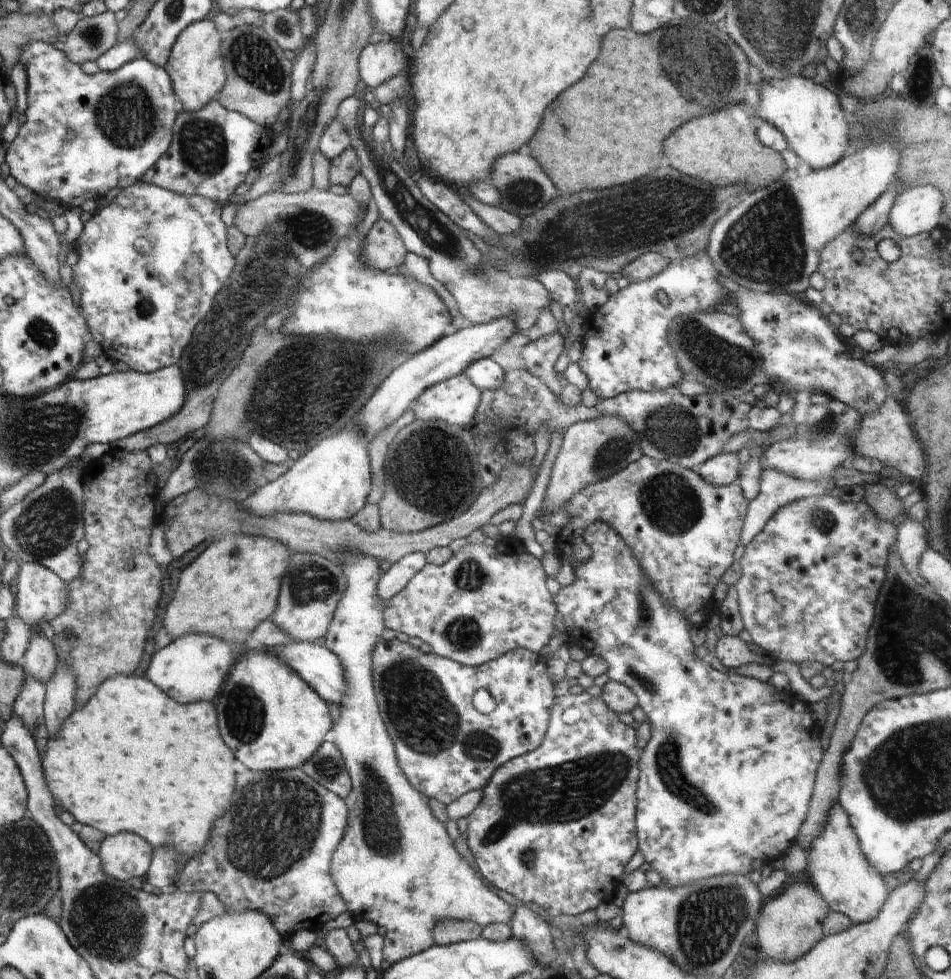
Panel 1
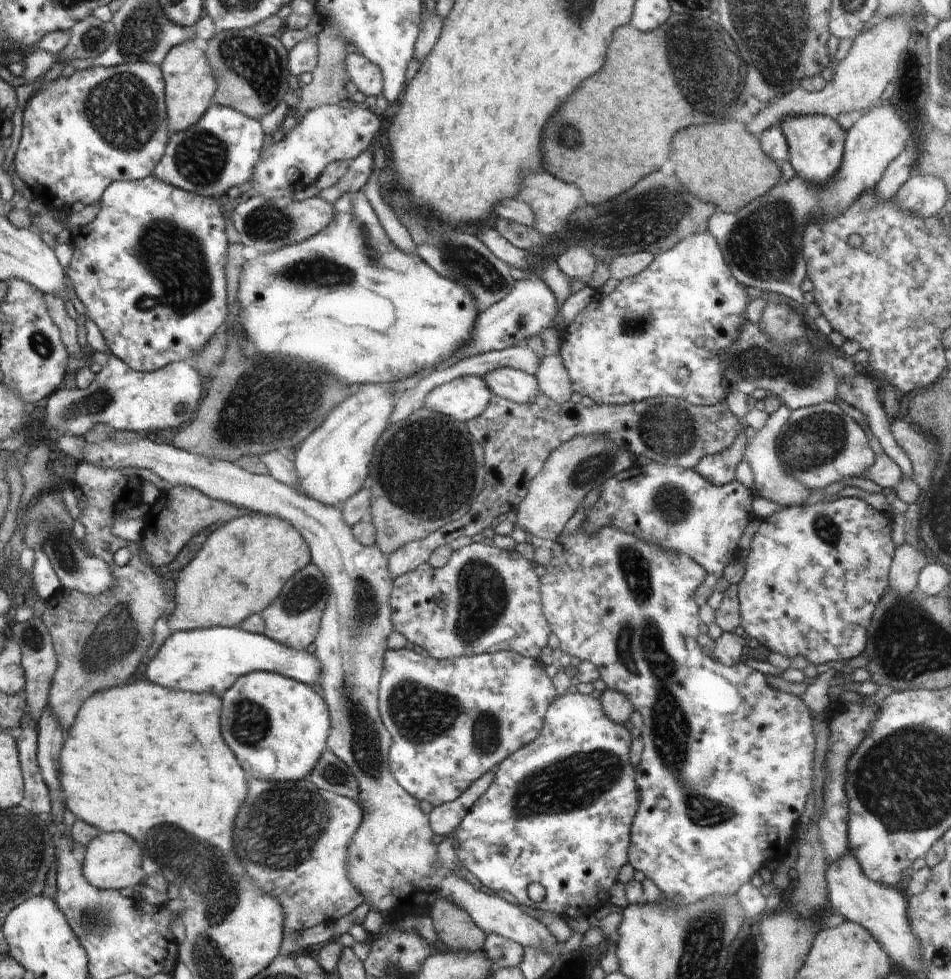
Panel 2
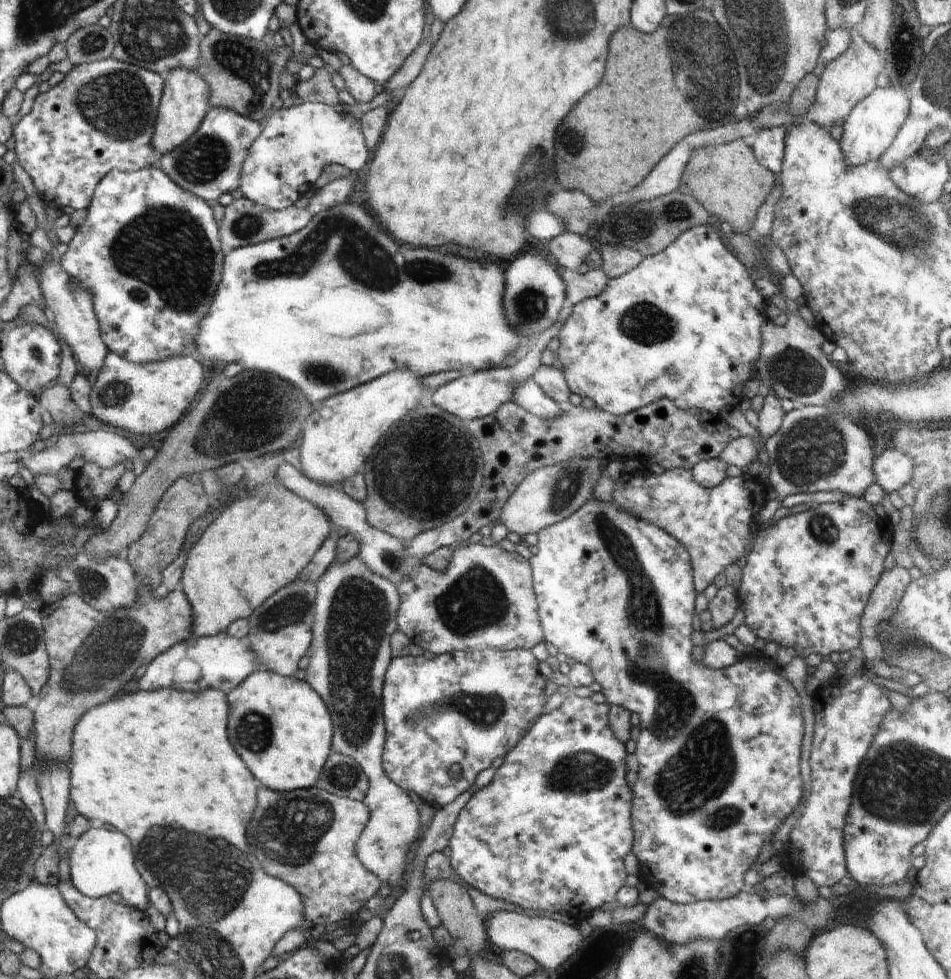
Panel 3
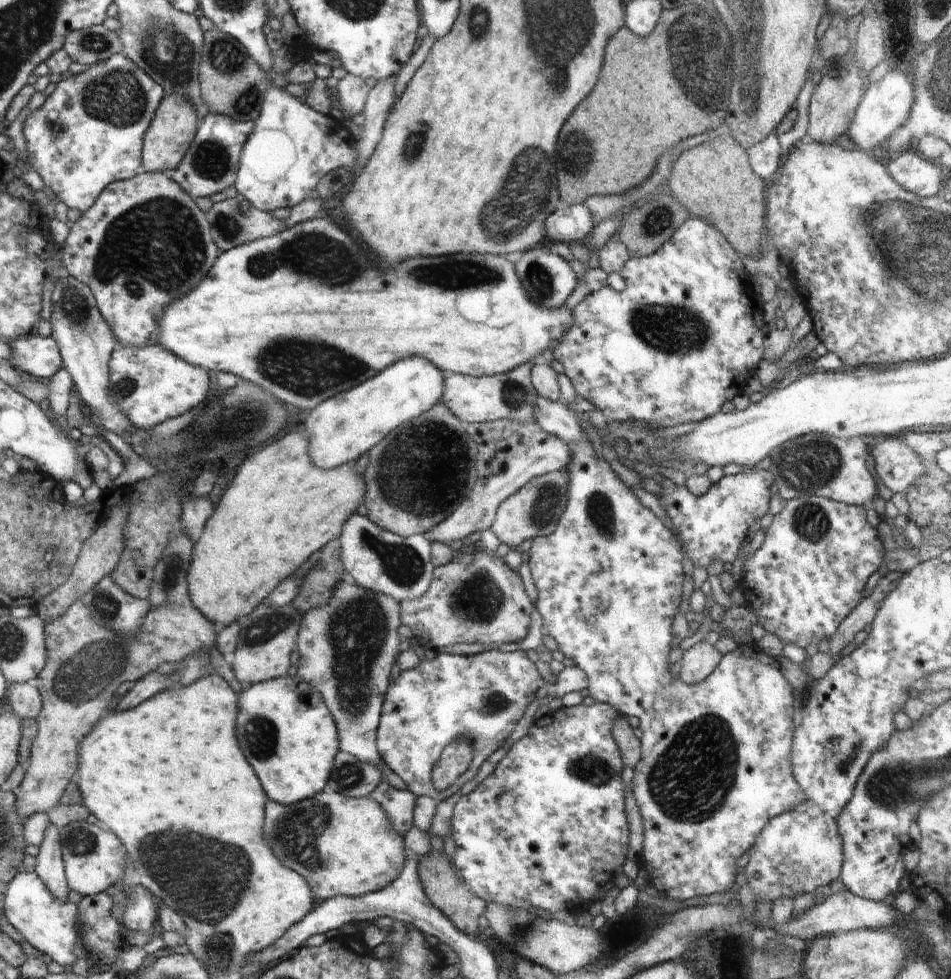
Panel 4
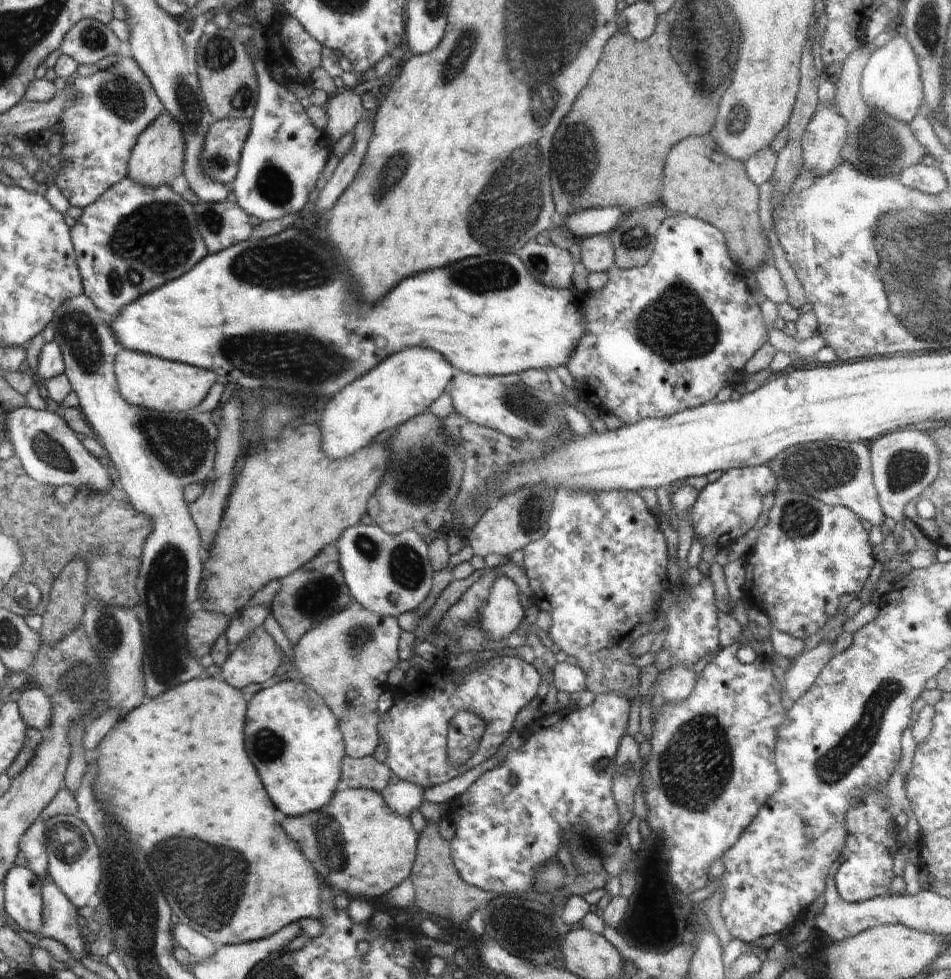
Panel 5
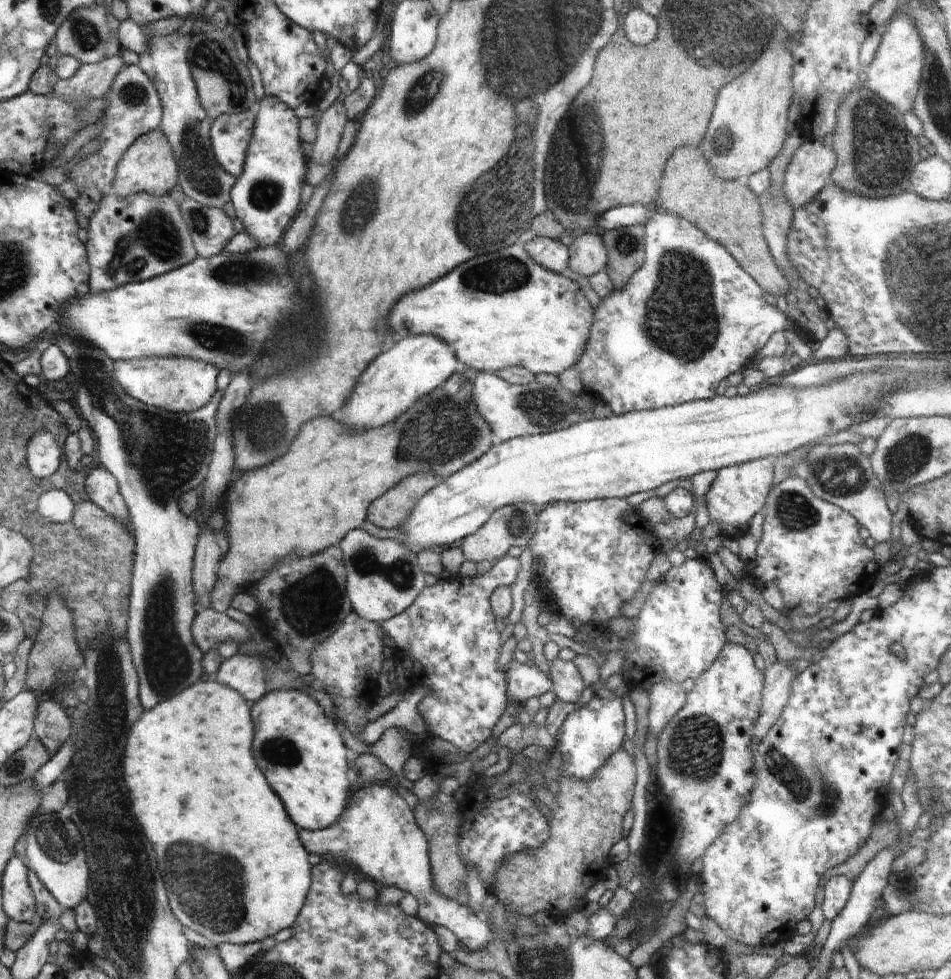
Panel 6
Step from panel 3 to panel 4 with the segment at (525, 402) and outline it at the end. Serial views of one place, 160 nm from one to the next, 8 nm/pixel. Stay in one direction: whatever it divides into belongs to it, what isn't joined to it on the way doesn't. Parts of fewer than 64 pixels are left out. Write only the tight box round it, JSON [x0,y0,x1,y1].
[529,395,805,900]

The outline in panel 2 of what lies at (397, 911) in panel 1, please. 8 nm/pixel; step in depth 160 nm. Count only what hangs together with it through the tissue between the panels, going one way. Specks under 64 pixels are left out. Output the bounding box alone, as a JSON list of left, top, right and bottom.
[79,437,562,958]

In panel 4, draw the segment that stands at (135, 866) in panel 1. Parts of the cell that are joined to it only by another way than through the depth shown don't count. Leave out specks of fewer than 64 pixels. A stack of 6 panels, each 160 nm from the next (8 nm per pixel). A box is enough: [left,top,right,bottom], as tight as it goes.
[60,820,127,897]

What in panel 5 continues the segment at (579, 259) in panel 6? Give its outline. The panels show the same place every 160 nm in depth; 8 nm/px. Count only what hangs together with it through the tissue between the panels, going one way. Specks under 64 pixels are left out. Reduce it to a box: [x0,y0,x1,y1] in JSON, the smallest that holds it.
[580,234,614,274]

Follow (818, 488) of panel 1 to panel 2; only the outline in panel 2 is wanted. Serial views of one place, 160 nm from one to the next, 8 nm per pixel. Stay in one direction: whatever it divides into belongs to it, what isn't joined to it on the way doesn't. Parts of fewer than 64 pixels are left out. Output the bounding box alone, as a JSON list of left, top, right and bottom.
[743,403,812,507]

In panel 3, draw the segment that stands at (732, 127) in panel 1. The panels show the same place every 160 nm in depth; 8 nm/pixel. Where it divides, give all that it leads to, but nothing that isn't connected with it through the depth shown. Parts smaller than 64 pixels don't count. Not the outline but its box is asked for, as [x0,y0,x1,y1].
[678,139,776,233]

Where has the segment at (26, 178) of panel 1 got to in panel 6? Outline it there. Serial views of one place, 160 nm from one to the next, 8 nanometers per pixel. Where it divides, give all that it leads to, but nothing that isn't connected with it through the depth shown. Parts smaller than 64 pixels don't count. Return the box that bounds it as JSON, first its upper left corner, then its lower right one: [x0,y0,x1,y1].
[68,65,164,195]

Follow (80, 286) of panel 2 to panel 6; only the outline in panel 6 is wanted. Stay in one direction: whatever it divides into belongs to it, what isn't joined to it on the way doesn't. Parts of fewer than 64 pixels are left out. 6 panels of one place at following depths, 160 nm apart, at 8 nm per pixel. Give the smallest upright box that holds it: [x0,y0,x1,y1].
[86,193,197,292]

